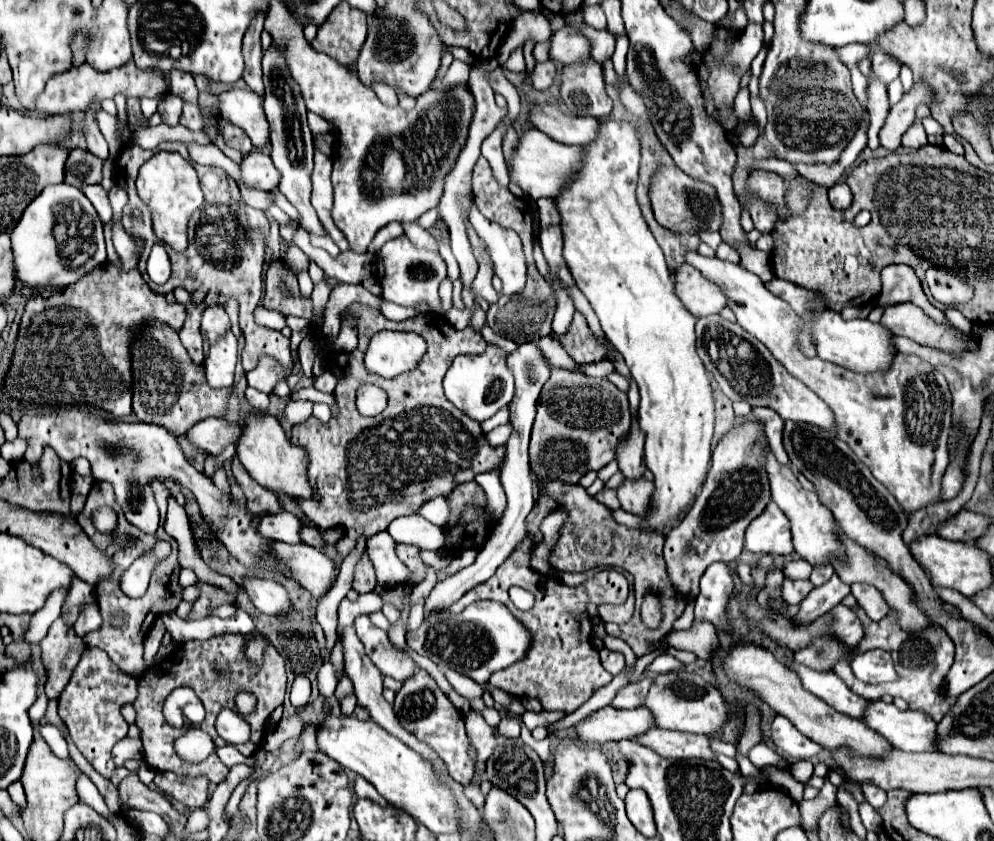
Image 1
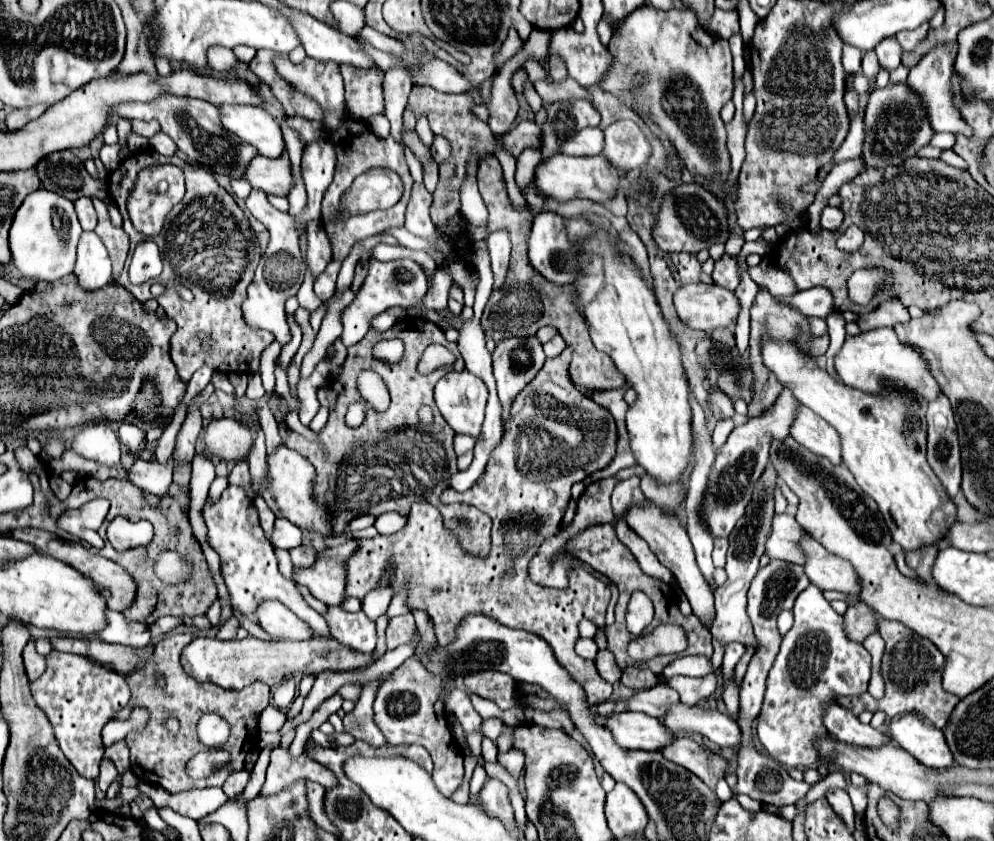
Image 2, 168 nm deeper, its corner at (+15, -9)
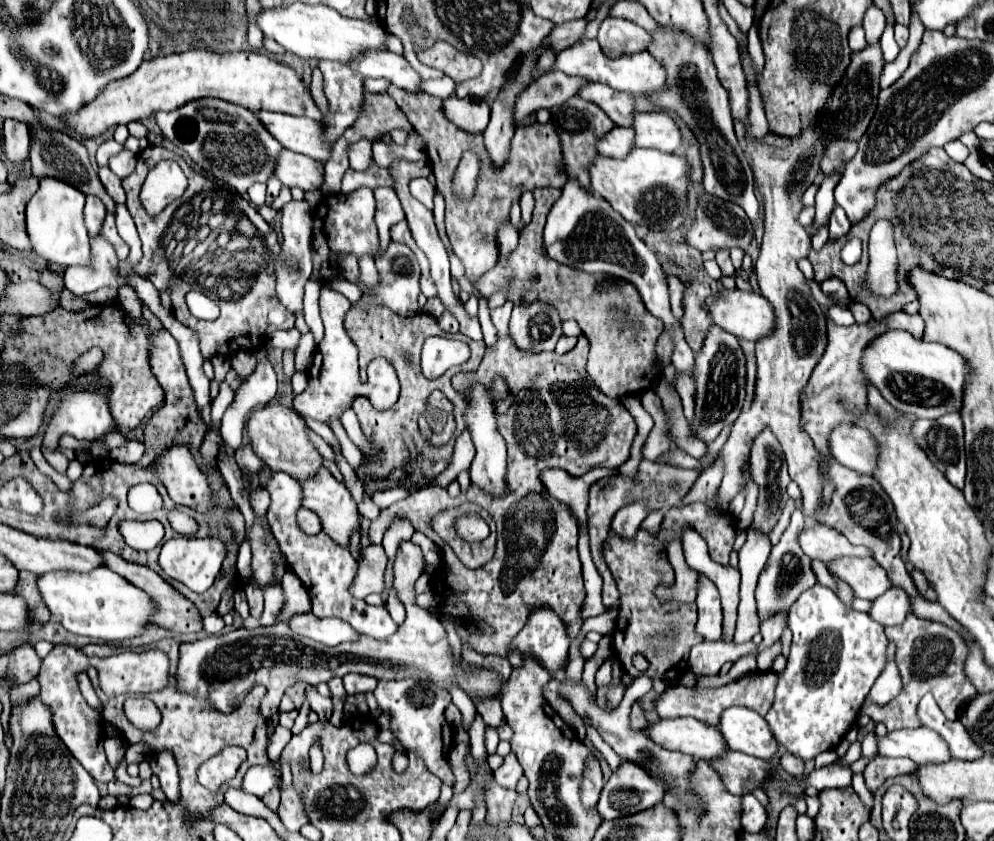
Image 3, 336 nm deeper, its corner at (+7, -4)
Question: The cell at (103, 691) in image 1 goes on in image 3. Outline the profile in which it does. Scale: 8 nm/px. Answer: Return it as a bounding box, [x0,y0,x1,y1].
[40,646,114,782]

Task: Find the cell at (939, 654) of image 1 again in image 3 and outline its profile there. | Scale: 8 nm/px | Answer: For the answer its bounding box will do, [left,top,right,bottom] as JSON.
[860,614,976,730]

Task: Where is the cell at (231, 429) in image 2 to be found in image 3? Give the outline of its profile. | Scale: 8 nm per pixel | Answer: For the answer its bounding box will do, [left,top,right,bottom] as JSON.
[246,404,322,484]

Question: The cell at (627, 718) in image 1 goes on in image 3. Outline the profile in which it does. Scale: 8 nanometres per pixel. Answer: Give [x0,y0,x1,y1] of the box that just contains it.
[648,718,728,760]

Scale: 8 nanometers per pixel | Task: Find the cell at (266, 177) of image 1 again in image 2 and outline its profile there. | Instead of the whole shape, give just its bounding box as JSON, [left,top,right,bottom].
[244,155,292,195]

